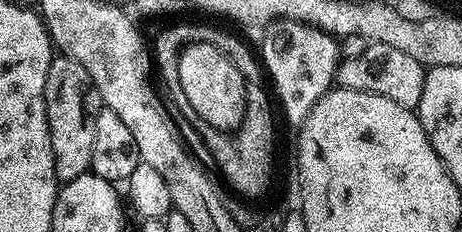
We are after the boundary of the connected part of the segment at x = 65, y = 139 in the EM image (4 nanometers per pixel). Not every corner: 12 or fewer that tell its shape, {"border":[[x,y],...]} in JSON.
{"border":[[55,56],[44,99],[54,170],[90,169],[104,106],[92,75]]}

